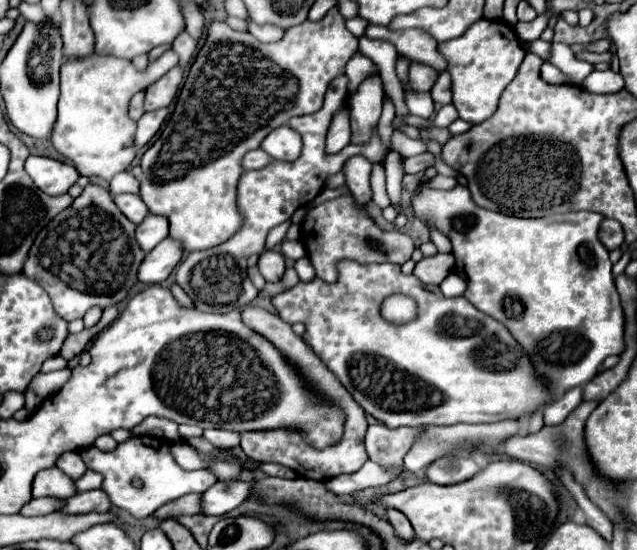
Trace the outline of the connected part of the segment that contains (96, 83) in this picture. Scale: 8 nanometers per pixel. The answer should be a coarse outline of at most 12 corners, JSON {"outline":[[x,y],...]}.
{"outline":[[94,53],[64,61],[52,145],[80,175],[110,181],[136,157],[130,99],[144,73]]}

